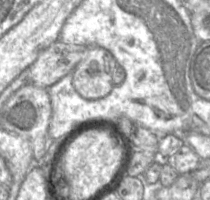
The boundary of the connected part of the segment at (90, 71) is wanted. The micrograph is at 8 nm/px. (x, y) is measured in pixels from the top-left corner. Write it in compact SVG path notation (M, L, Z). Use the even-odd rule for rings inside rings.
M99 46L88 47L72 72L75 90L88 100L105 97L114 87L112 75L117 65L108 50Z

